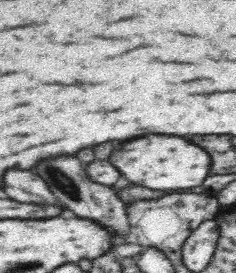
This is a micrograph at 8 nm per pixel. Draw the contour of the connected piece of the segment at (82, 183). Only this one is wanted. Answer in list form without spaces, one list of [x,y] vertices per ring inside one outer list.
[[[57,156],[57,158],[41,160],[35,166],[35,172],[41,174],[43,180],[47,180],[49,190],[57,196],[57,200],[63,206],[69,208],[69,214],[75,214],[79,218],[91,218],[91,220],[103,222],[115,234],[119,234],[121,240],[129,238],[129,214],[125,210],[125,204],[117,198],[113,188],[101,186],[101,184],[91,184],[91,180],[87,178],[87,174],[83,170],[83,164],[75,156]]]

